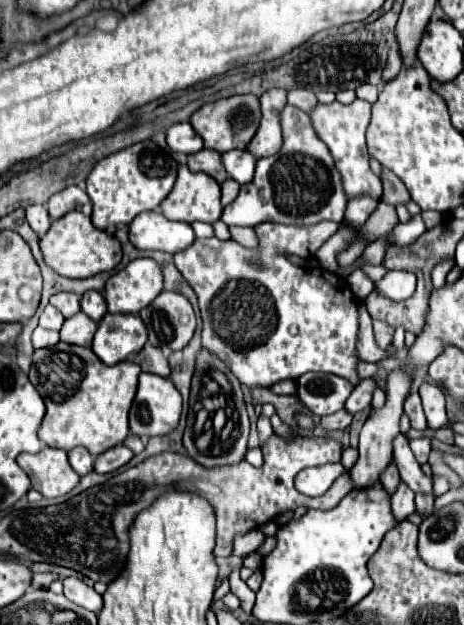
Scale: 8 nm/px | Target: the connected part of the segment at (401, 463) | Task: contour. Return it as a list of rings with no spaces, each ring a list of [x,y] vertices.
[[[398,436],[394,440],[394,456],[396,456],[396,464],[400,470],[400,478],[414,490],[414,492],[422,492],[422,494],[434,494],[432,488],[432,476],[426,476],[416,460],[416,456],[412,454],[410,446],[408,446],[408,438],[406,436]]]

